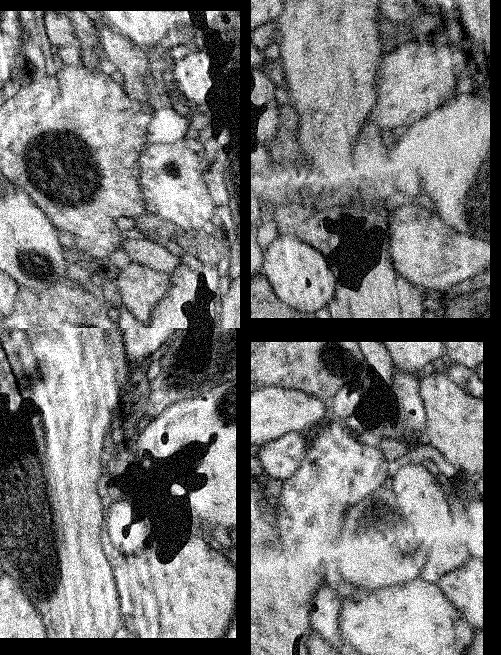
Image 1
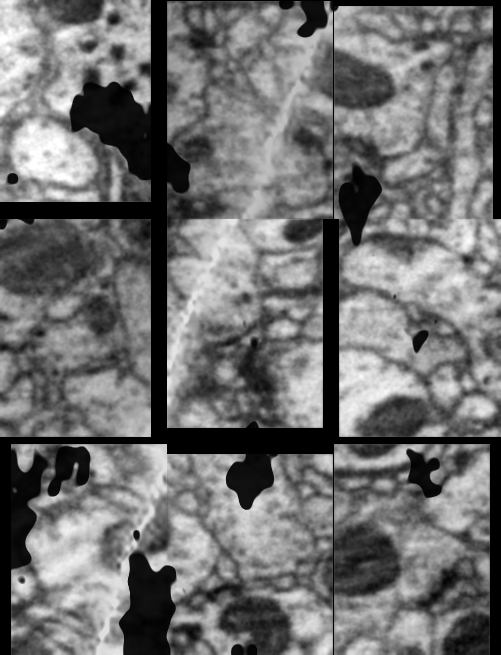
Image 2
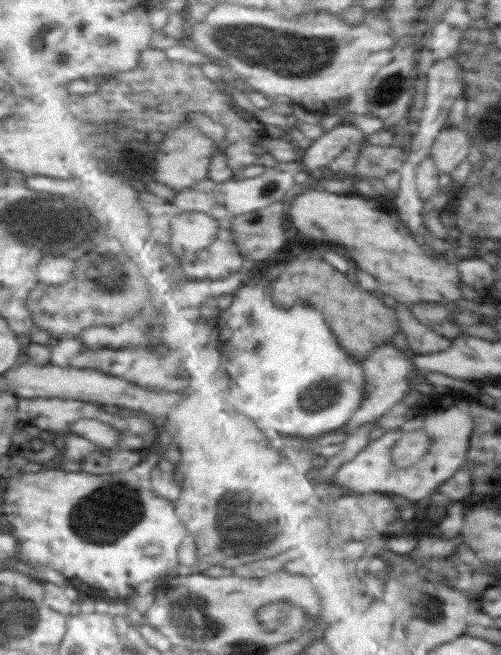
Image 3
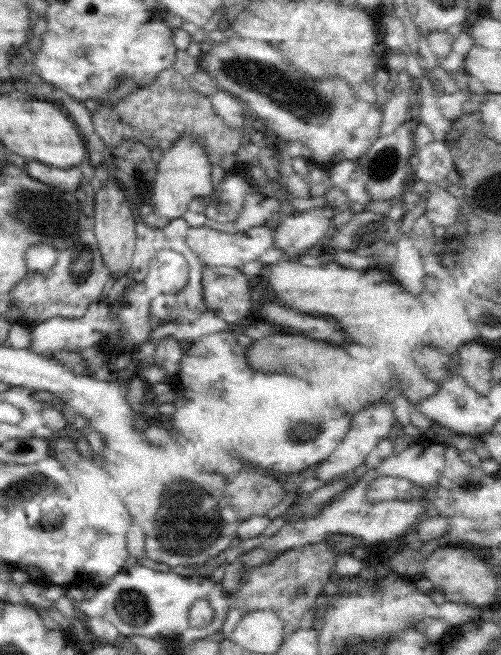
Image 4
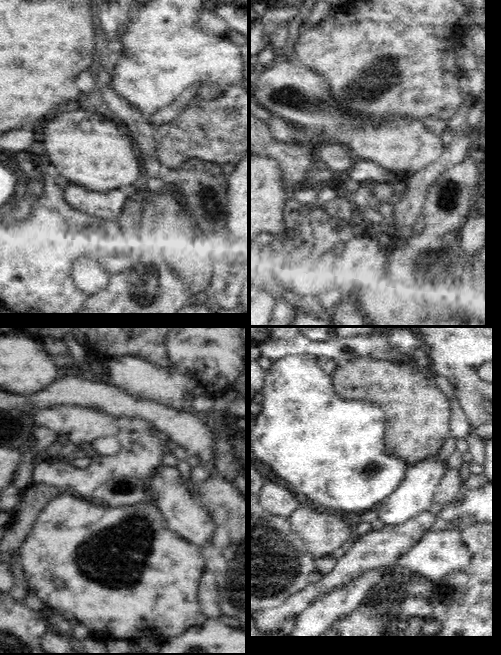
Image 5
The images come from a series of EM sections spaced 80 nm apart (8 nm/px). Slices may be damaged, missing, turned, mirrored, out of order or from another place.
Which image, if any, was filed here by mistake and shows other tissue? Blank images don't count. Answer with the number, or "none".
1

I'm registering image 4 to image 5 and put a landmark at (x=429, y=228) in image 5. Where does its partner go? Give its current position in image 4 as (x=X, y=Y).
(x=365, y=202)

